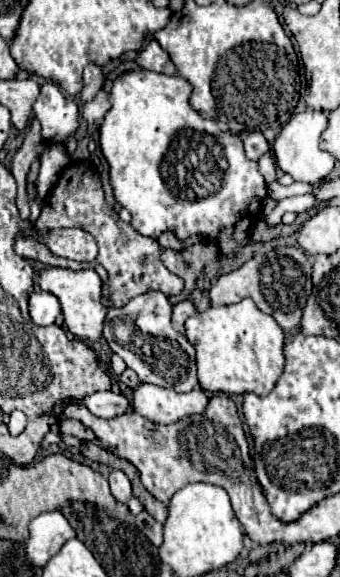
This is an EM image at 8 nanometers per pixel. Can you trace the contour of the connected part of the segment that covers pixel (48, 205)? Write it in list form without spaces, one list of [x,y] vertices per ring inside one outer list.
[[[70,163],[64,169],[52,193],[48,193],[42,213],[32,229],[46,231],[58,227],[80,227],[96,239],[100,247],[96,263],[100,263],[108,271],[108,283],[110,283],[114,307],[126,305],[132,297],[142,295],[146,291],[162,291],[168,297],[178,295],[182,291],[184,285],[182,279],[170,273],[160,261],[162,249],[156,243],[156,239],[140,235],[130,225],[118,219],[112,207],[108,207],[104,201],[100,175],[94,169],[90,169],[86,163]]]

